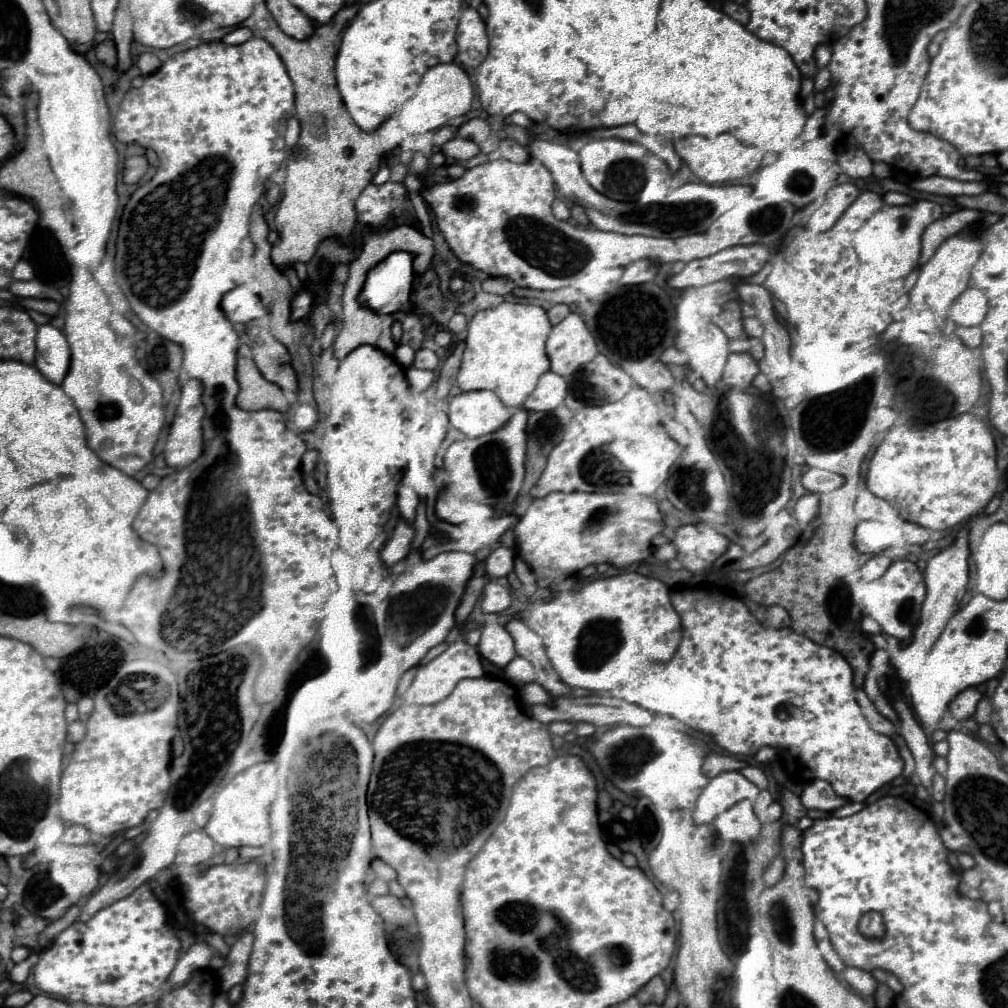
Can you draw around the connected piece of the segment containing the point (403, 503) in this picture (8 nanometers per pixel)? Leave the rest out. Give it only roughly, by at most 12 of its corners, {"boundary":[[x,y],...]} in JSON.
{"boundary":[[401,486],[397,506],[405,522],[413,524],[419,496]]}

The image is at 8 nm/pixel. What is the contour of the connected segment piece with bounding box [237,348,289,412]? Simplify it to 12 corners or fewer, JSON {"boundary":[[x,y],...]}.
{"boundary":[[249,348],[239,352],[243,410],[289,410],[281,388],[263,378]]}

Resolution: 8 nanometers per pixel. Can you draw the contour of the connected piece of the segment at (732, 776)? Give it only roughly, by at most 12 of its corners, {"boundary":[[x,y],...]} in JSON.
{"boundary":[[737,770],[711,778],[693,810],[697,824],[745,798],[757,786]]}

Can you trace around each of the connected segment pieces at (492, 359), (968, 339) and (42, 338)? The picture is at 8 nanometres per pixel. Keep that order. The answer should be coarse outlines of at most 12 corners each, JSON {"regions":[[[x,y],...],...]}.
{"regions":[[[501,302],[467,326],[463,392],[523,406],[545,354],[547,312]],[[955,328],[955,334],[965,346],[977,348],[981,344],[981,328]],[[51,324],[37,332],[37,370],[61,384],[69,344]]]}

